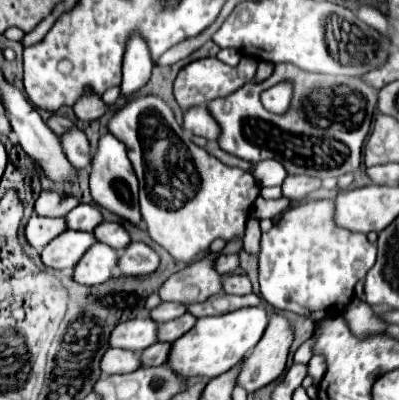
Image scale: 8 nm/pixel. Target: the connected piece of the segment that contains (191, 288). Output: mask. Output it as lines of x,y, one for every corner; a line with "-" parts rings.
209,253
203,259
197,259
181,271
173,273
159,289
161,299
189,305
221,293
221,275
213,267
217,255
219,253

